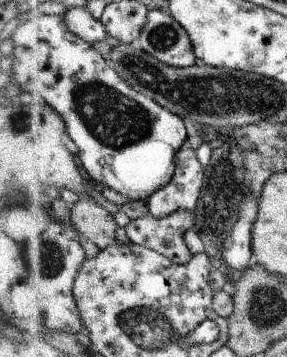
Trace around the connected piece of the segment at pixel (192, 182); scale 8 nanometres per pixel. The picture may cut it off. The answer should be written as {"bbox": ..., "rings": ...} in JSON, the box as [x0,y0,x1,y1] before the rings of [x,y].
{"bbox":[148,149,207,219],"rings":[[[183,149],[179,153],[174,181],[148,201],[150,214],[155,218],[164,219],[182,210],[195,212],[196,215],[207,178],[207,169],[196,150]]]}

